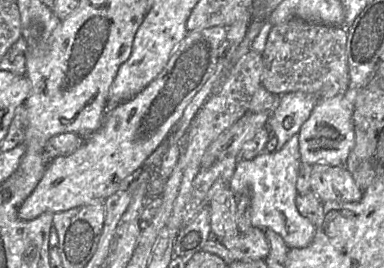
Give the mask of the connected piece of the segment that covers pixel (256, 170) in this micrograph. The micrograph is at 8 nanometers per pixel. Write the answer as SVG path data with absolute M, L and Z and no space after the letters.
M295 134L280 150L264 151L253 159L238 158L229 182L229 187L235 195L249 194L253 227L275 231L289 248L309 246L316 232L316 226L303 217L296 206L296 182L300 164L299 136Z

